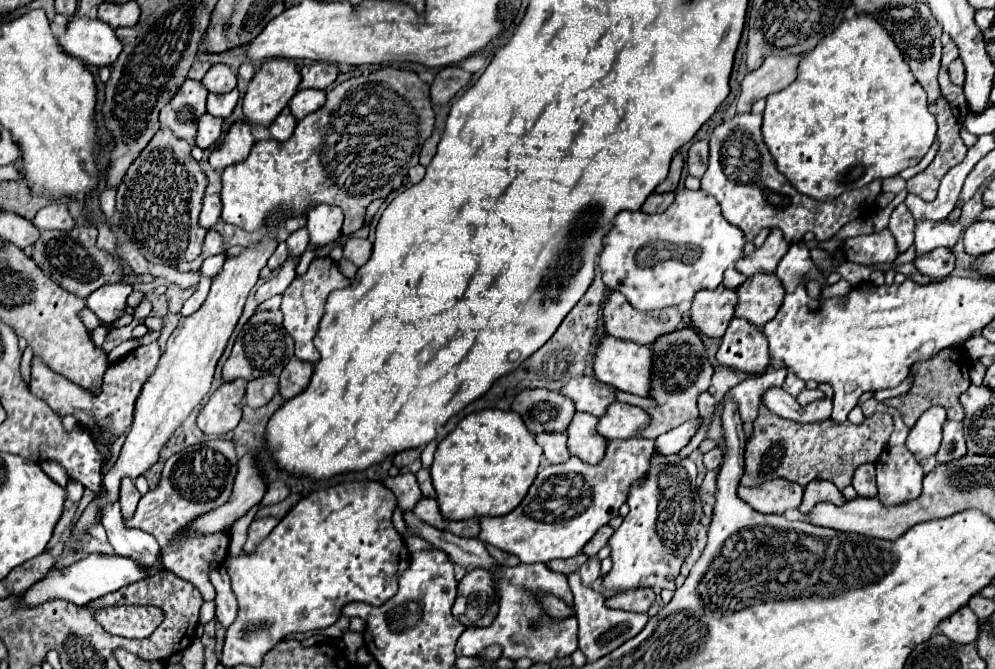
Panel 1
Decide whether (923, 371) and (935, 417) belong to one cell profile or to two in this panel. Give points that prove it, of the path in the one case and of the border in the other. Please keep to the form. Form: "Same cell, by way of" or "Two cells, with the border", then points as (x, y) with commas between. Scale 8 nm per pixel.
Two cells, with the border (910, 429), (914, 427), (918, 418), (926, 410), (934, 406), (945, 408), (947, 421)

